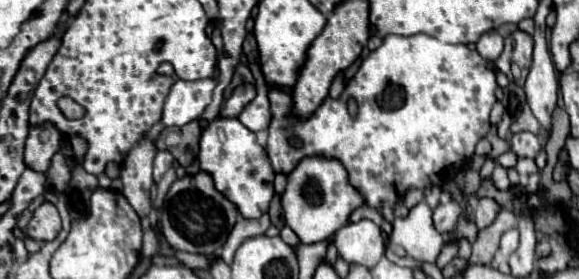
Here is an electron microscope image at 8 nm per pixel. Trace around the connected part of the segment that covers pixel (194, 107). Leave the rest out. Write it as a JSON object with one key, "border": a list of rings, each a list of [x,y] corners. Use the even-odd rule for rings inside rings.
{"border":[[[218,68],[212,78],[204,78],[204,80],[196,80],[196,82],[176,80],[176,84],[172,86],[172,90],[166,98],[162,120],[148,132],[148,138],[154,142],[162,128],[172,126],[172,124],[184,126],[192,120],[198,120],[200,114],[204,112],[204,108],[212,100],[212,90],[216,88],[216,80],[218,80]]]}

